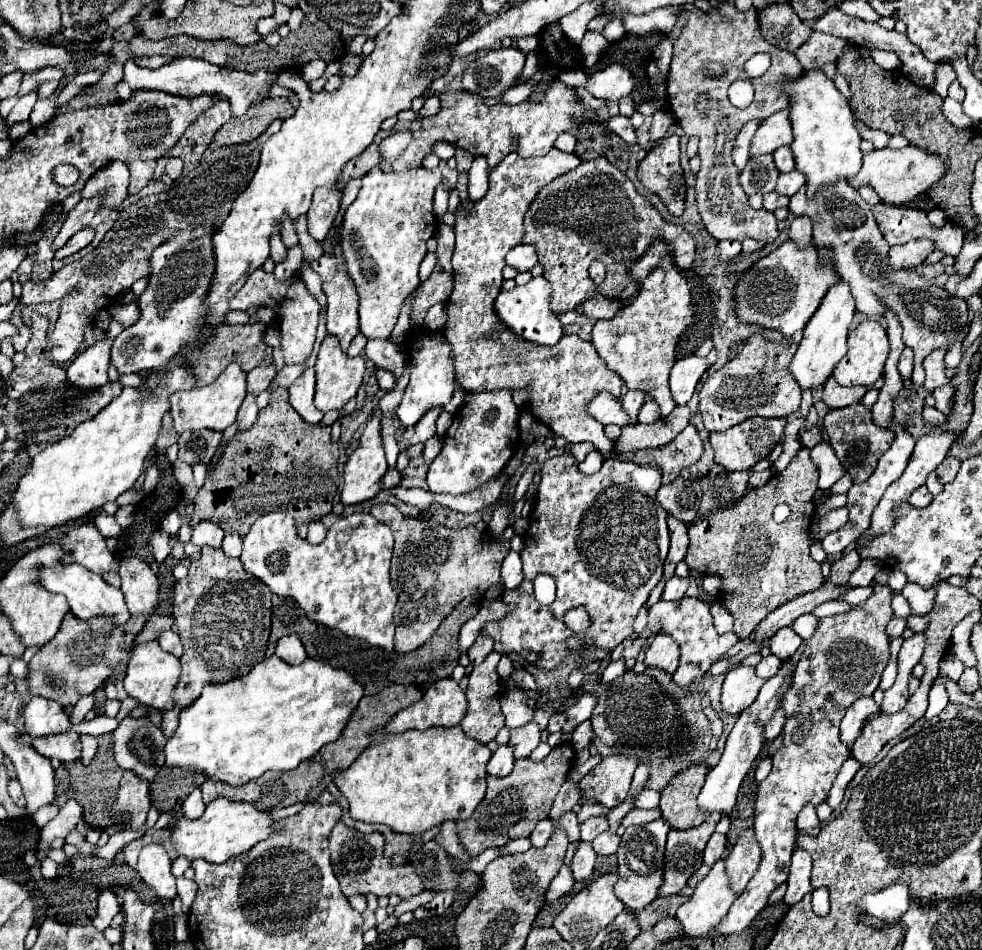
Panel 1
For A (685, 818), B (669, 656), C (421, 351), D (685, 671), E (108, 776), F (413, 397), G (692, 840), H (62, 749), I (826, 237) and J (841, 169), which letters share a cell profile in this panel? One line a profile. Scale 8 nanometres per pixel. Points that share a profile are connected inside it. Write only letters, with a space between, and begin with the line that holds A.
A
B
C F
D
E
G
H
I
J

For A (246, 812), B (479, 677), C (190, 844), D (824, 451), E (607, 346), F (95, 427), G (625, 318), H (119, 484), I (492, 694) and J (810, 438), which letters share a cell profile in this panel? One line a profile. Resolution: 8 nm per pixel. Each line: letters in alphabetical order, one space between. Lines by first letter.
A C
B I
D
E G
F H
J

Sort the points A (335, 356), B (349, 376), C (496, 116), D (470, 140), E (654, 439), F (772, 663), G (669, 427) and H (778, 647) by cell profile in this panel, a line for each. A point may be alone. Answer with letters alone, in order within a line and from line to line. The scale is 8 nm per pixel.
A B
C D
E G
F
H

